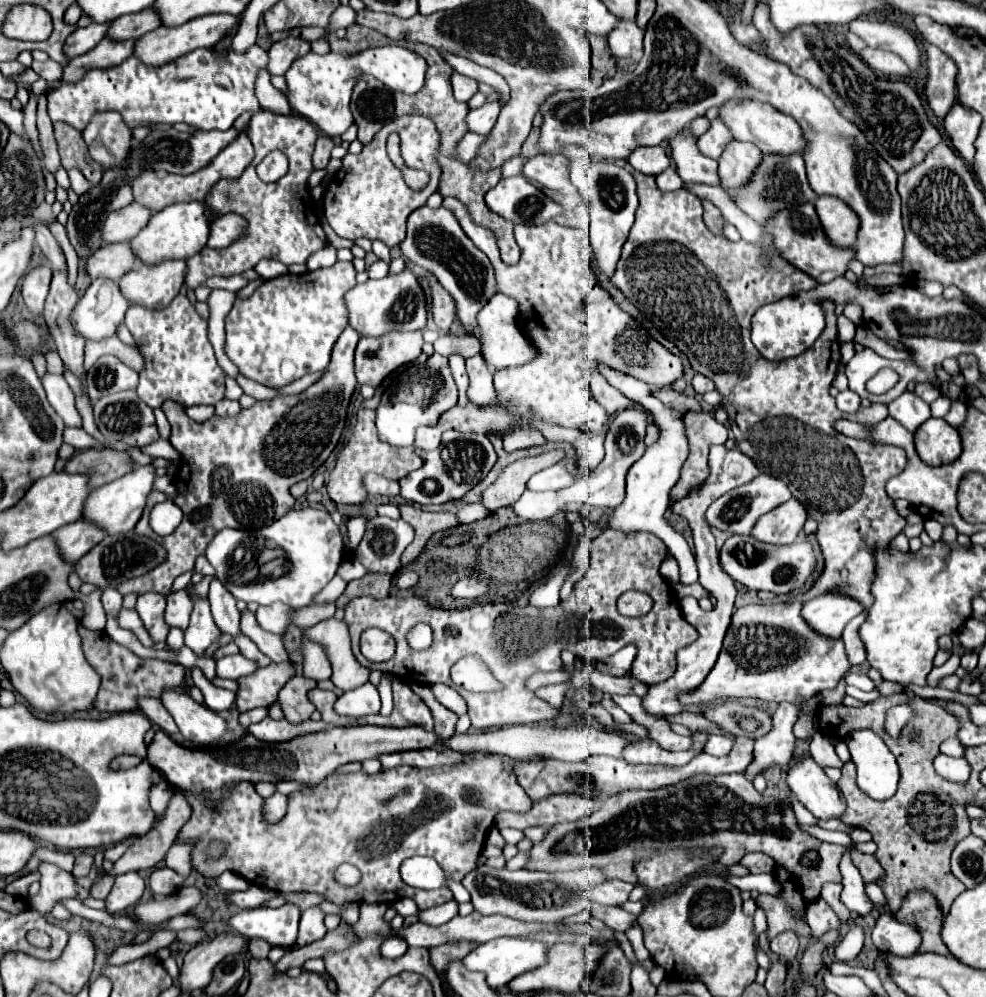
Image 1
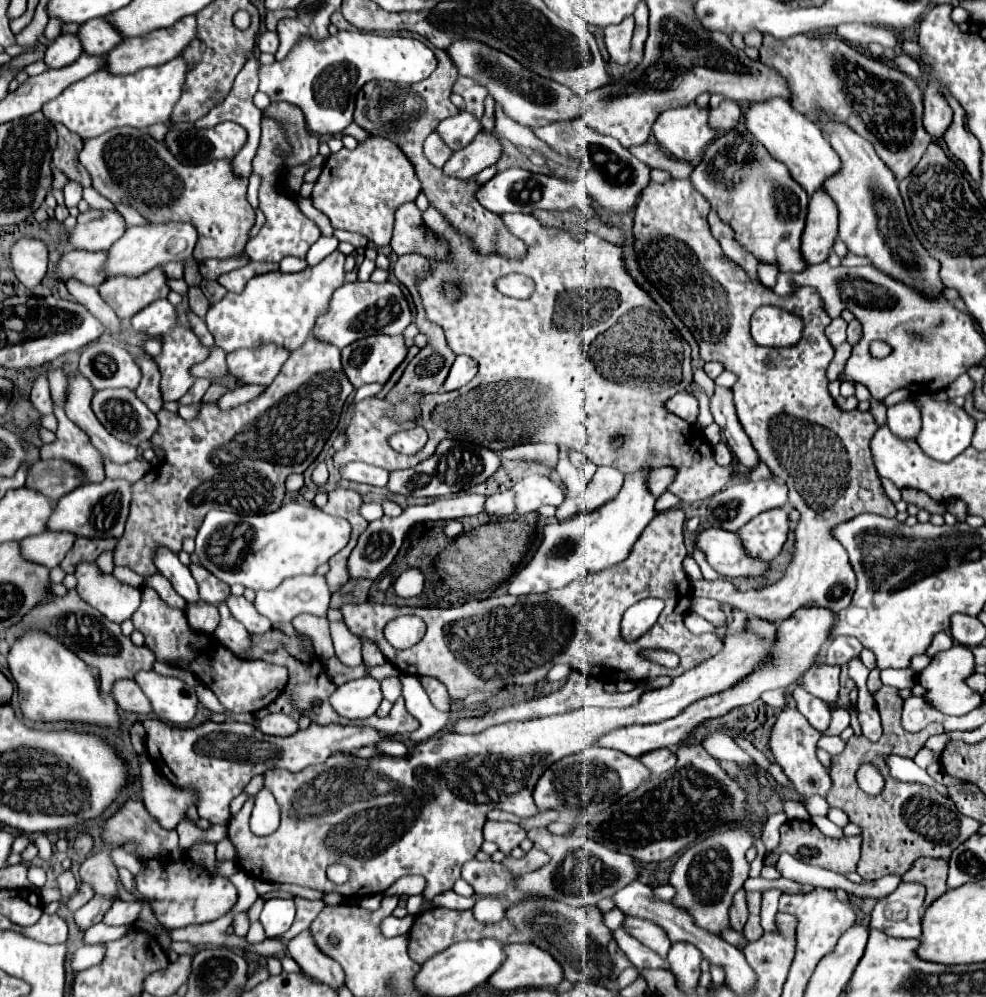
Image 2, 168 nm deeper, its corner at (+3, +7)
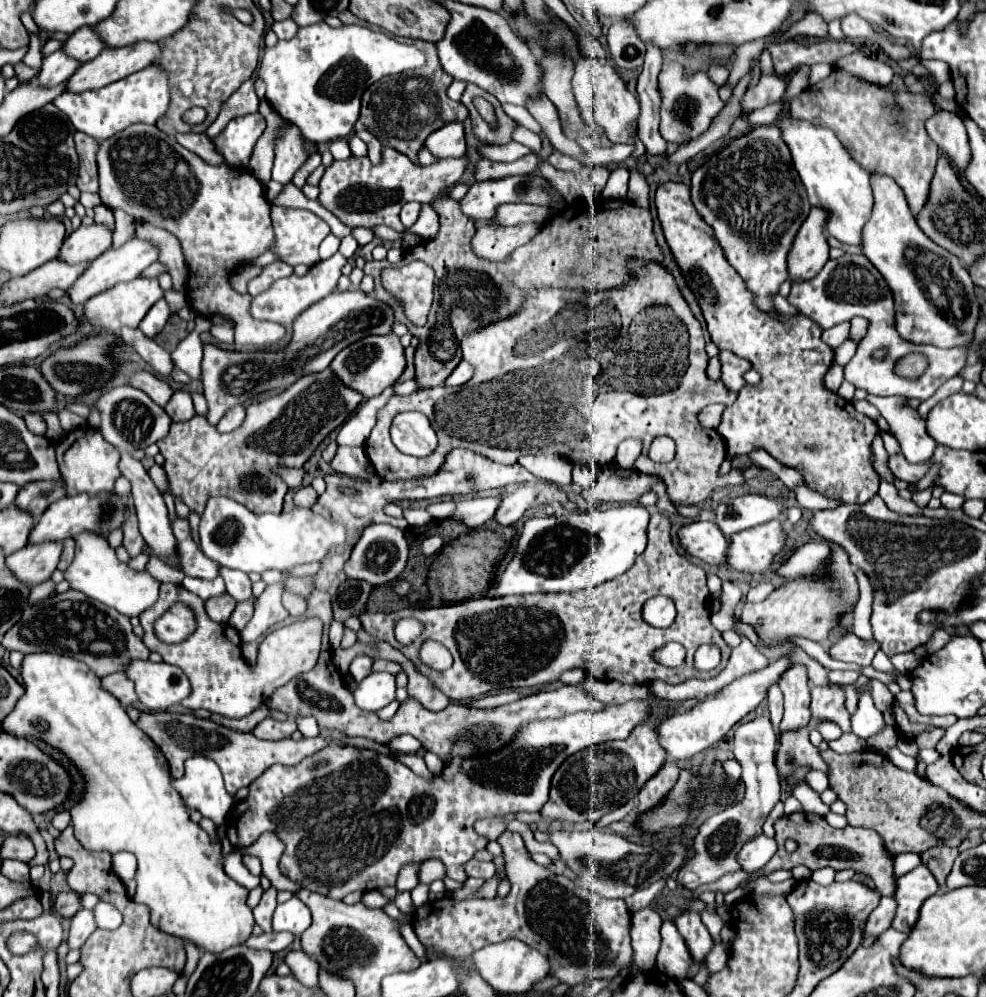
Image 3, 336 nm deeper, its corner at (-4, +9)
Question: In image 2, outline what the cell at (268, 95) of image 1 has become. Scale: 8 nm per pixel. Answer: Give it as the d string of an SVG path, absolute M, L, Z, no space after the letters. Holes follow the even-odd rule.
M251 57L247 61L247 65L241 69L241 73L235 77L233 89L229 91L229 95L225 97L225 101L219 103L217 107L213 107L203 119L199 119L195 123L197 129L209 129L209 127L215 127L217 123L223 123L223 121L235 121L235 123L239 123L239 125L243 125L247 129L247 133L249 133L247 145L241 149L241 153L233 161L233 171L237 171L237 175L241 175L241 177L249 177L251 175L251 161L253 161L253 155L257 153L259 137L261 137L261 111L253 105L253 95L257 93L257 85L259 85L257 69L259 69L259 63L257 63L255 57Z

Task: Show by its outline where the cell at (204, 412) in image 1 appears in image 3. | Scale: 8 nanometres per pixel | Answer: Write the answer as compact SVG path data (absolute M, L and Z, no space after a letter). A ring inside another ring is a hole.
M176 391L170 397L164 411L172 417L172 421L188 421L188 419L192 419L196 415L194 405L192 405L192 397L190 397L188 391Z

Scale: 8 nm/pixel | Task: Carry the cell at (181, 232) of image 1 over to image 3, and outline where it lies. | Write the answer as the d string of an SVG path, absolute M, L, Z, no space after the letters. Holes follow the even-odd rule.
M132 237L130 241L126 241L122 247L118 249L108 249L104 251L100 257L96 257L90 267L82 273L80 281L76 281L76 285L72 285L72 289L68 289L68 295L72 299L72 303L86 303L90 297L94 297L96 293L110 289L114 283L122 283L122 281L132 281L136 277L140 277L140 273L154 261L158 261L160 249L156 245L152 245L146 239L140 237Z

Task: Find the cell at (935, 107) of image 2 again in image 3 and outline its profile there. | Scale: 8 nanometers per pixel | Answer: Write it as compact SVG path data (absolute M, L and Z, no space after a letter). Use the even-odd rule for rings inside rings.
M940 111L934 113L926 121L926 131L930 139L940 147L940 151L962 171L968 165L970 149L968 149L968 135L964 129L964 123L958 115Z

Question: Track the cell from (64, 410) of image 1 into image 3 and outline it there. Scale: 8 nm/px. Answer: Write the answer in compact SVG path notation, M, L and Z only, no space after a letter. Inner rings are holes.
M82 427L70 431L58 445L56 445L56 461L58 469L64 477L68 495L78 493L100 493L100 489L114 489L114 481L118 479L118 449L104 441L98 429Z

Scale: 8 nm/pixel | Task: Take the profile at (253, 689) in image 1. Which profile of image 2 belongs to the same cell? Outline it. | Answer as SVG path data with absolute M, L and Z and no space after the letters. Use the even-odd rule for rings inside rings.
M143 587L141 607L131 617L135 629L145 635L145 647L149 647L157 661L171 667L179 667L195 675L205 687L209 687L221 705L231 713L257 713L275 701L287 685L287 667L273 665L261 659L241 659L221 645L213 635L191 629L187 615L181 609L169 607L155 589Z

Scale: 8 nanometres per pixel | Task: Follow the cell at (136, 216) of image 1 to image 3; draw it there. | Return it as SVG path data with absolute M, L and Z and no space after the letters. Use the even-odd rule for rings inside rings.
M100 223L80 225L76 231L72 231L66 237L58 257L64 261L70 261L70 263L92 261L110 247L112 247L112 229L110 227L100 225Z

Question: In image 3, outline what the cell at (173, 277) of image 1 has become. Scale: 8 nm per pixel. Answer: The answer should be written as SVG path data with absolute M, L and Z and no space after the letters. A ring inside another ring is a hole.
M138 277L136 281L128 281L128 283L118 283L98 295L94 295L92 299L88 299L84 303L84 313L86 313L86 319L94 325L100 325L100 327L106 327L110 331L116 331L120 329L122 325L132 325L132 327L138 327L138 323L142 321L142 317L148 313L148 309L164 297L164 289L160 287L158 279L152 277Z

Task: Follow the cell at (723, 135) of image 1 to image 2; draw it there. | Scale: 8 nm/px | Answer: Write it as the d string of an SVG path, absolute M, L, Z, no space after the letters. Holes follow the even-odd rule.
M725 99L717 109L711 109L711 117L709 117L709 123L711 127L719 129L719 131L729 131L733 127L737 127L739 119L741 119L741 105L731 101L731 99Z

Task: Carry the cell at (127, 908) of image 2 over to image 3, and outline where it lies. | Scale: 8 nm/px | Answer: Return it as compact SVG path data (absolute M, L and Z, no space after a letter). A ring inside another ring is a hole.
M100 901L94 907L94 913L96 913L96 923L100 929L116 929L122 923L122 913L112 903Z

